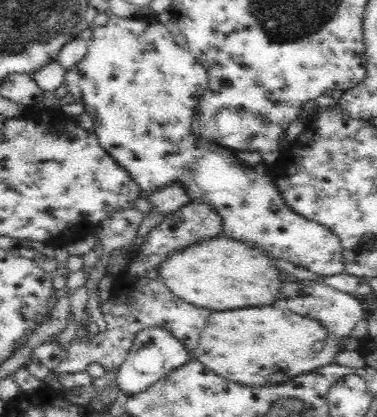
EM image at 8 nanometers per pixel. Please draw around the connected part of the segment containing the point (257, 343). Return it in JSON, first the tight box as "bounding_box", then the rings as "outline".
{"bounding_box":[194,306,346,388],"outline":[[[261,306],[213,312],[199,335],[199,344],[194,354],[199,363],[218,377],[238,385],[261,388],[285,384],[303,373],[331,364],[333,357],[340,351],[339,343],[346,342],[335,340],[317,321],[291,313],[284,306]]]}

